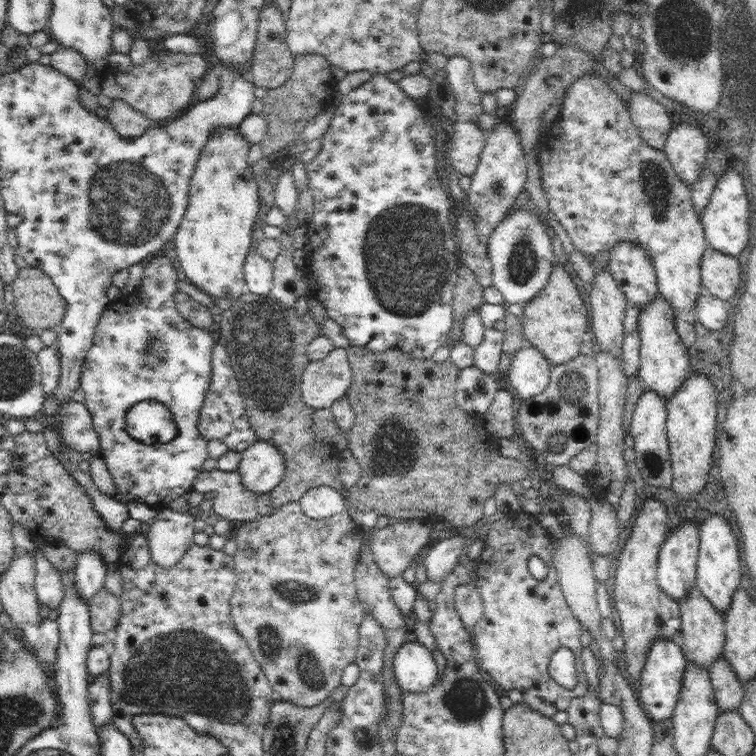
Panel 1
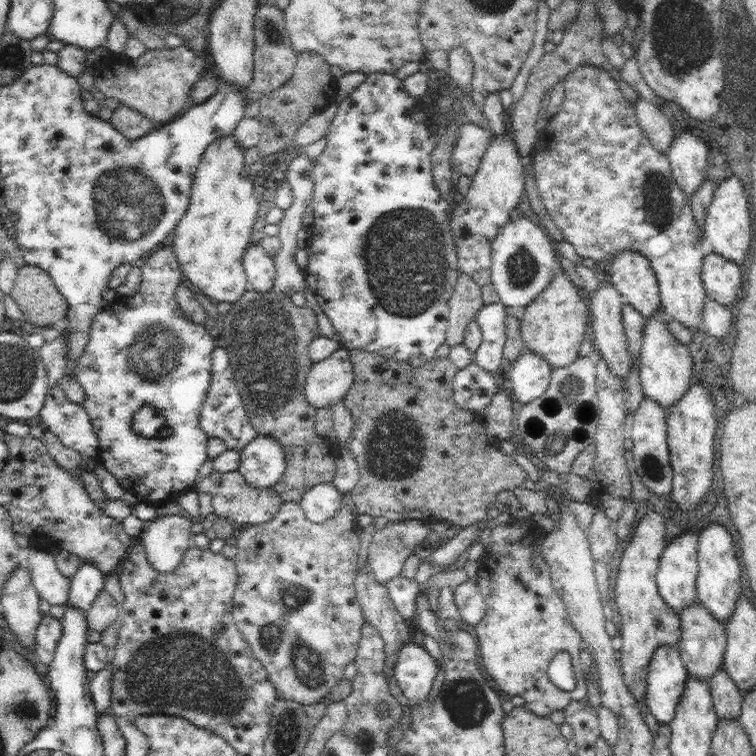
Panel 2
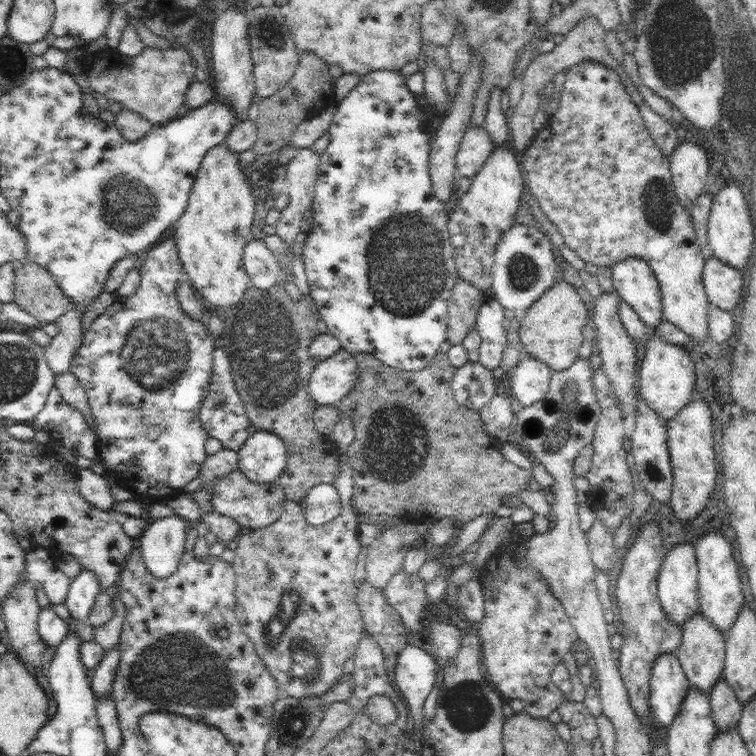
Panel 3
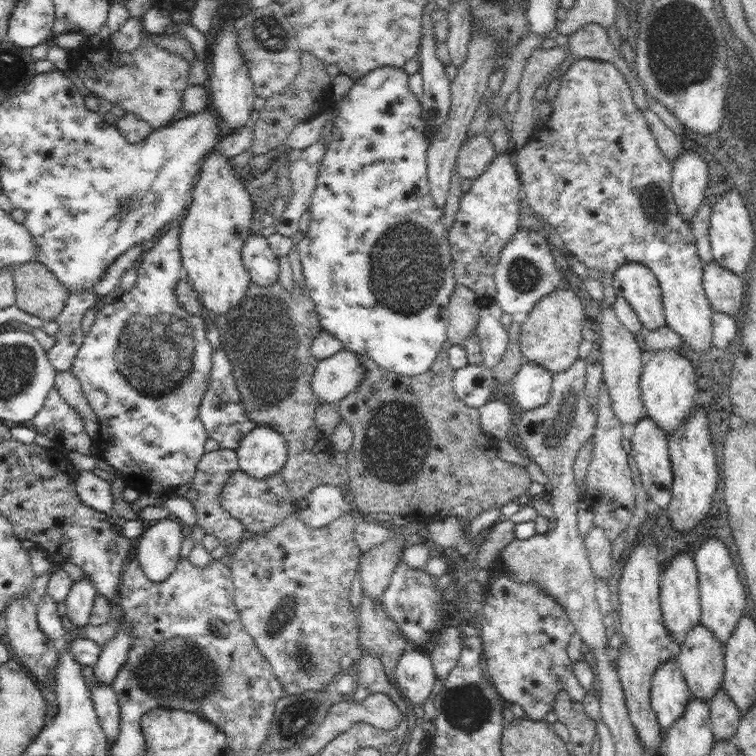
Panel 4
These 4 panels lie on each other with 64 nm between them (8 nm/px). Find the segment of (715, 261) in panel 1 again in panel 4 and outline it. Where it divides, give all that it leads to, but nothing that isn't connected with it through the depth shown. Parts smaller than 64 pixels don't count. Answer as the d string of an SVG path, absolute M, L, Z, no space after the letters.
M711 260L703 264L703 290L711 310L733 316L739 314L745 302L745 276L737 276Z

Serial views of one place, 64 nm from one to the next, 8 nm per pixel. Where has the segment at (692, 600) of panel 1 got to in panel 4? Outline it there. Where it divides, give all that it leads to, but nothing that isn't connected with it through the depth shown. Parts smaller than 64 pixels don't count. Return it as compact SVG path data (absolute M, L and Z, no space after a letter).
M697 624L697 626L687 630L687 634L685 634L675 658L679 662L679 670L681 670L683 678L687 682L689 694L691 696L699 696L701 700L705 700L709 704L709 700L719 690L719 686L723 686L723 674L725 674L723 644L717 640L717 636L709 628Z

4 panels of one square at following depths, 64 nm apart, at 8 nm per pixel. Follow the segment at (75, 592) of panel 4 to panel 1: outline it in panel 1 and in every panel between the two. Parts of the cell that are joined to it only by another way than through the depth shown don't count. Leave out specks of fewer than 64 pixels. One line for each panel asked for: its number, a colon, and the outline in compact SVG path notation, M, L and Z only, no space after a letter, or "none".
1: M97 548L81 550L75 558L75 570L77 574L77 586L81 586L81 594L85 596L85 602L93 600L101 588L105 588L105 576L107 576L107 564L101 554L97 554Z
2: M93 562L77 564L75 576L69 578L69 604L81 608L85 614L95 604L97 596L103 592L105 574Z
3: M83 570L69 584L69 598L65 606L73 620L89 620L89 612L97 604L97 596L101 594L101 578L93 574L93 570Z

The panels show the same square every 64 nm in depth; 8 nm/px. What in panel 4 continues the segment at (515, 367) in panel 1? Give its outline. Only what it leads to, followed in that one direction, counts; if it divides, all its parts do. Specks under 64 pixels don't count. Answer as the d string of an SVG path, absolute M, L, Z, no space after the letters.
M521 356L521 366L509 382L507 390L513 390L513 404L519 404L521 410L533 410L547 402L551 394L553 374L541 364L527 362Z

